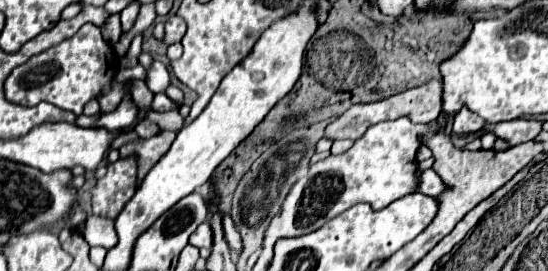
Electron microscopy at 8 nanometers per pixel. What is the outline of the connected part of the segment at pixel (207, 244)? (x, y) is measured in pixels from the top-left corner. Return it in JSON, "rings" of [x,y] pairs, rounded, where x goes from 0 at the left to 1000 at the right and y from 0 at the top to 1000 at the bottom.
{"rings":[[[374,815],[374,823],[367,823],[359,845],[356,845],[356,860],[349,867],[349,882],[345,882],[345,897],[349,904],[356,904],[356,911],[374,911],[374,919],[385,919],[389,911],[389,845],[385,845],[385,830]]]}

